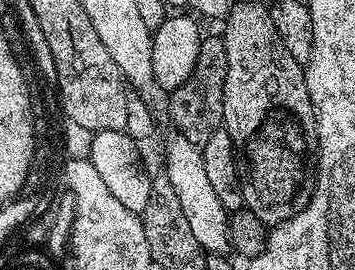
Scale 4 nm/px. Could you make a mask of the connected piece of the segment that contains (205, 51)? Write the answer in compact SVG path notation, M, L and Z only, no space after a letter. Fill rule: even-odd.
M203 35L200 54L196 54L196 66L192 74L188 74L188 78L180 87L169 93L170 116L178 127L175 129L184 138L188 138L188 142L199 146L206 144L214 131L223 127L224 78L228 78L228 54L224 50L221 35Z

